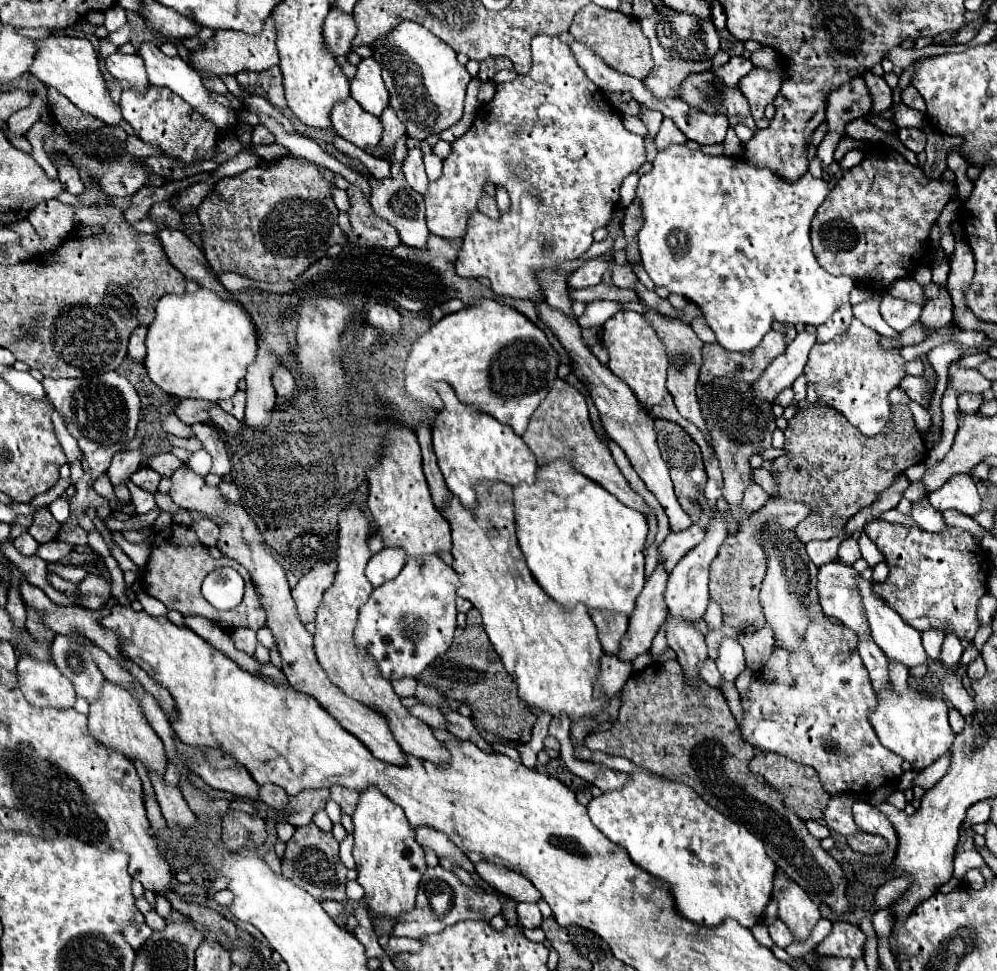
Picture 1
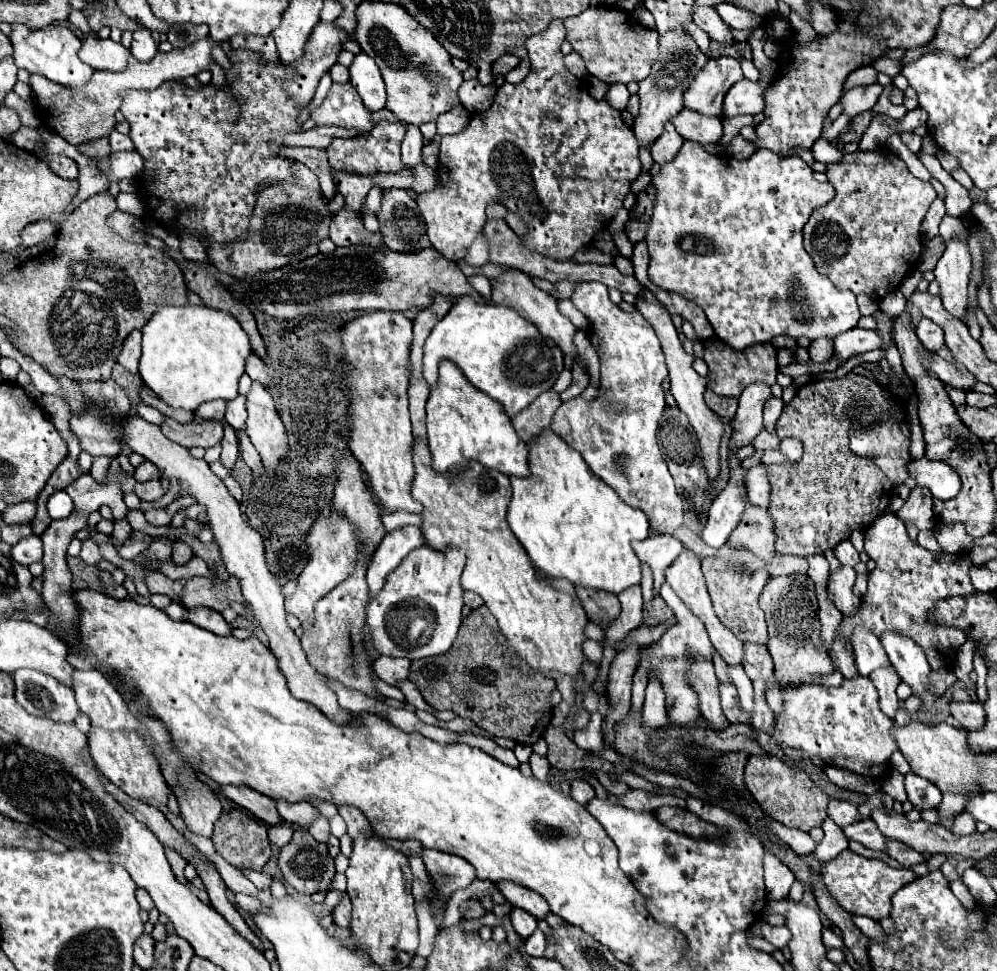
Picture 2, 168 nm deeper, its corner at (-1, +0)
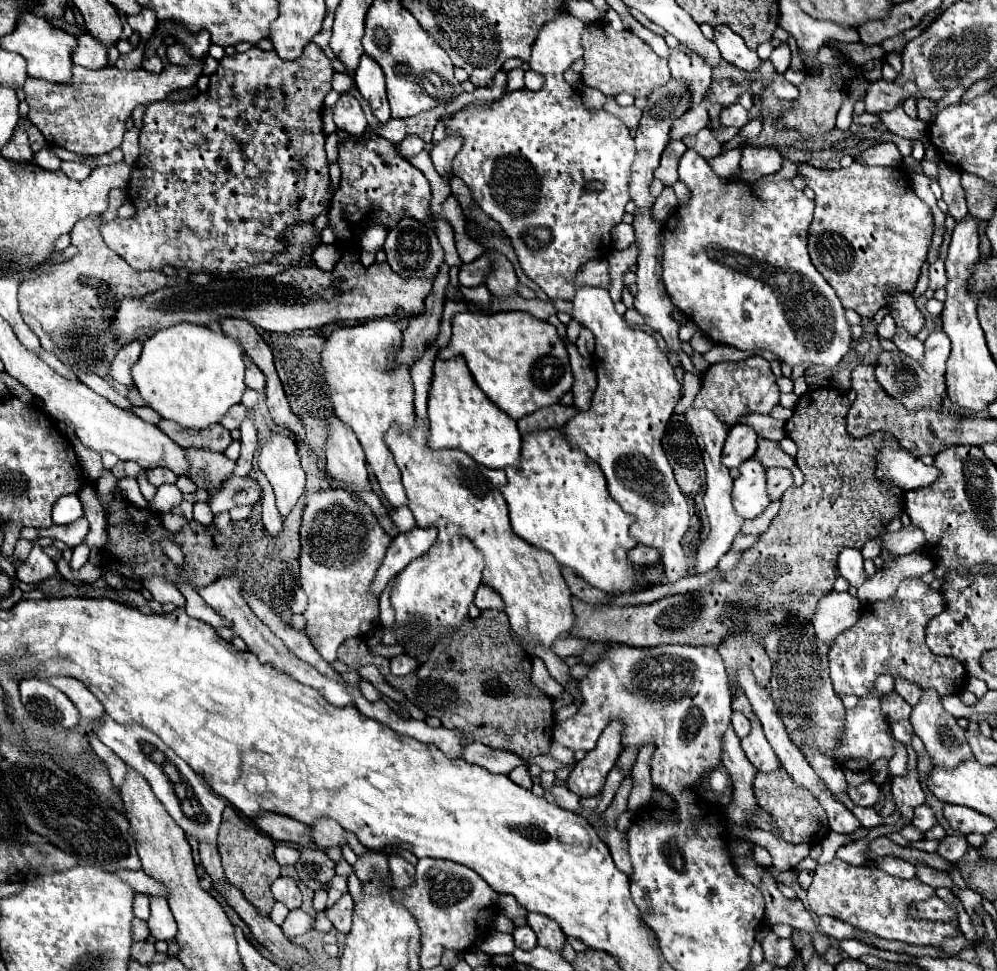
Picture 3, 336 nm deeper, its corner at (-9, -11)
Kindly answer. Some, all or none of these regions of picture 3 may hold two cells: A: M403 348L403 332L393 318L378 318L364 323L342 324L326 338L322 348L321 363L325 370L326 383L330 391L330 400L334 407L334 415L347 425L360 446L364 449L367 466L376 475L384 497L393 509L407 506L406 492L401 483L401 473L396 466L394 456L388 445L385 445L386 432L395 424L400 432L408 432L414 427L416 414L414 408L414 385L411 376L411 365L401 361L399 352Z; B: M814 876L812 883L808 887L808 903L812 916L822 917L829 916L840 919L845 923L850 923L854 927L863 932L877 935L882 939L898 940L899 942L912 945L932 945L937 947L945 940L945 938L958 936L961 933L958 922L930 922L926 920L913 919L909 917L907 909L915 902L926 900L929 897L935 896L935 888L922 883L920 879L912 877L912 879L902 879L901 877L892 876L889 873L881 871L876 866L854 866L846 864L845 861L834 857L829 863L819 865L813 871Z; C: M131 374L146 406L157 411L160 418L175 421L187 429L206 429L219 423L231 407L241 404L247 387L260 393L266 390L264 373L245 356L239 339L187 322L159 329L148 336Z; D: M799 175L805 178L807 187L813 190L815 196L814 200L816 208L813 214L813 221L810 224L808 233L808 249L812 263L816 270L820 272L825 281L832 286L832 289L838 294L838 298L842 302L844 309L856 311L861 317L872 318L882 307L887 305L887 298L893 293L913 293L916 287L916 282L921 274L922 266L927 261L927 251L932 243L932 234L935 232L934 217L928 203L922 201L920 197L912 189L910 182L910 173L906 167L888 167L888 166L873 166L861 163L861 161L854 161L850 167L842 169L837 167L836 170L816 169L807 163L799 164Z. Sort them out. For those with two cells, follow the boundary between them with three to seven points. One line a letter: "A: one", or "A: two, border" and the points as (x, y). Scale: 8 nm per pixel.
A: one
B: one
C: two, border (245, 356), (243, 359), (244, 382), (247, 386)
D: one

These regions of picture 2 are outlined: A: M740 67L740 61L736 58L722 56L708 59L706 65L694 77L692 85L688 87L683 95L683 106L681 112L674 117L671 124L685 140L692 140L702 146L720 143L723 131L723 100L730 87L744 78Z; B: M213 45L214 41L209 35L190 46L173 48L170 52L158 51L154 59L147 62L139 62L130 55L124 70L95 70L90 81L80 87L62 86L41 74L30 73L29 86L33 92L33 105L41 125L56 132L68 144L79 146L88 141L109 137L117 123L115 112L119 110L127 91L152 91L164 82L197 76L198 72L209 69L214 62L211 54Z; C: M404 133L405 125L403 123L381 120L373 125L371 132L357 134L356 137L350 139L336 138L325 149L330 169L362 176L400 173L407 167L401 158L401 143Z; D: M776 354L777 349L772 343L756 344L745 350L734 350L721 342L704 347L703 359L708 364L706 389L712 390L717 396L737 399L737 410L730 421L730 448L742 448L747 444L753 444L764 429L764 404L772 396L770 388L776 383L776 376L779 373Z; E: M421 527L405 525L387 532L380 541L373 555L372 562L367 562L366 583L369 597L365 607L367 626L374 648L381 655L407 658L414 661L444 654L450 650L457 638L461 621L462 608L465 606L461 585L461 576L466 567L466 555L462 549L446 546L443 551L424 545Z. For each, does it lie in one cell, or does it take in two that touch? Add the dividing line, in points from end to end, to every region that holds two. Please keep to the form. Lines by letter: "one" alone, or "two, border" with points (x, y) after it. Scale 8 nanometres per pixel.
A: two, border (684, 108), (707, 115), (717, 115), (721, 118)
B: one
C: one
D: two, border (771, 386), (760, 382), (748, 385), (741, 392), (738, 399)
E: two, border (423, 545), (415, 547), (395, 566), (385, 578), (383, 585), (368, 602)

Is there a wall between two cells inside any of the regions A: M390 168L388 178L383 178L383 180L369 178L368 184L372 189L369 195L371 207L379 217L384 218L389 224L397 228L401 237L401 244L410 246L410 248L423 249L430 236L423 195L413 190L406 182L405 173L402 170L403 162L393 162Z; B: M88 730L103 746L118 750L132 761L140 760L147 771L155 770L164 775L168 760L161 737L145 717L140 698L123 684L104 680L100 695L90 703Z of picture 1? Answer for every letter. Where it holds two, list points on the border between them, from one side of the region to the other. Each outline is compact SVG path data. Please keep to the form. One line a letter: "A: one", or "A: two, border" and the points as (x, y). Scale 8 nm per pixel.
A: one
B: one

